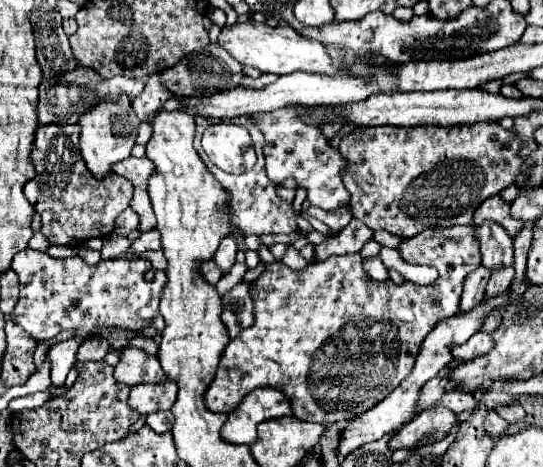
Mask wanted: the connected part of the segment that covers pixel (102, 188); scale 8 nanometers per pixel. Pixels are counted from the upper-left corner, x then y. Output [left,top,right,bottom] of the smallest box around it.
[25,125,133,247]

